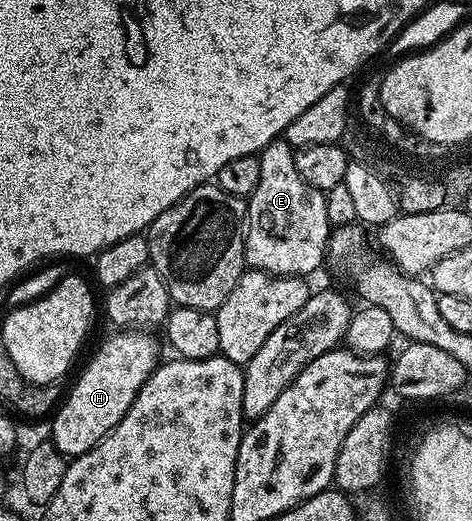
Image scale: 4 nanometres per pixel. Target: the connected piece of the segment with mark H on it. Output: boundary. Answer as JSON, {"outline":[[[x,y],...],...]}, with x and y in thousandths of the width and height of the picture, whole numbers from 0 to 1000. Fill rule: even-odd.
{"outline":[[[250,635],[244,647],[233,647],[208,670],[208,679],[182,701],[182,710],[165,724],[165,733],[138,756],[136,768],[121,779],[112,795],[114,810],[106,816],[104,845],[112,846],[144,881],[155,881],[178,873],[203,850],[222,843],[225,835],[239,827],[246,812],[263,804],[271,781],[280,781],[280,766],[305,743],[305,735],[322,720],[322,712],[333,708],[339,699],[335,685],[335,655],[326,649],[328,641],[318,635]]]}

